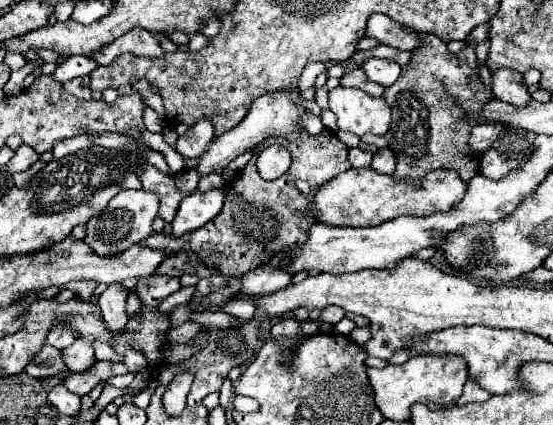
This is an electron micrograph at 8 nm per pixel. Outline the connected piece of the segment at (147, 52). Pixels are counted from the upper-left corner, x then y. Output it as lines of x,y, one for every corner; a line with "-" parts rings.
135,28
127,34
123,34
119,40
107,44
107,48
101,48
101,52
97,52
93,58
107,66
111,64
117,56
121,54
135,54
135,56
143,56
143,58
159,58
163,56
163,48
161,44
155,40
155,36
151,36
149,32
143,32
143,28

